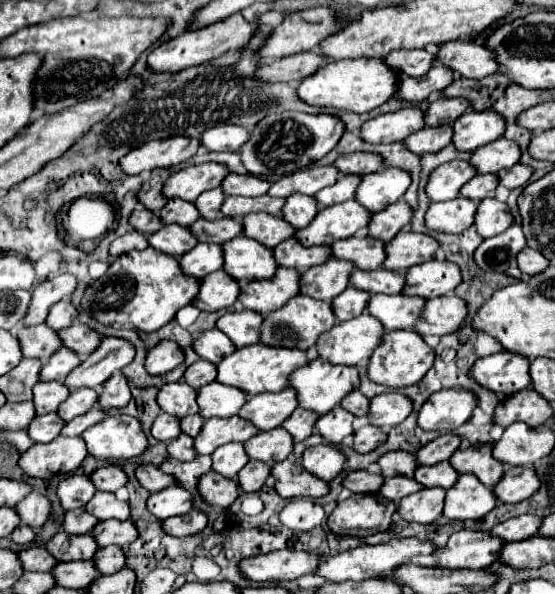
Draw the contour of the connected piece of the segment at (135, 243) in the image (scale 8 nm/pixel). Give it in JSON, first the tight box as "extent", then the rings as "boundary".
{"extent":[110,231,148,257],"boundary":[[[130,231],[118,239],[114,239],[110,243],[110,255],[112,257],[120,257],[132,249],[146,249],[148,243],[146,243],[146,235],[138,233],[138,231]]]}

